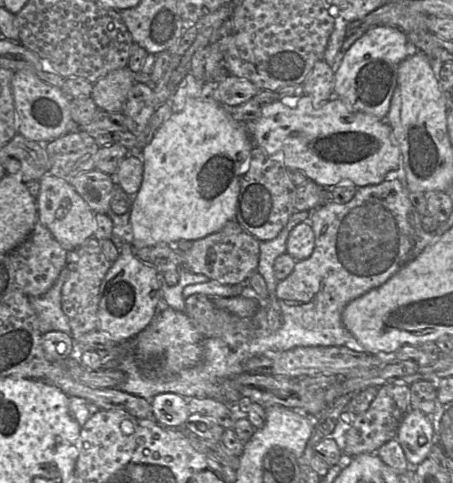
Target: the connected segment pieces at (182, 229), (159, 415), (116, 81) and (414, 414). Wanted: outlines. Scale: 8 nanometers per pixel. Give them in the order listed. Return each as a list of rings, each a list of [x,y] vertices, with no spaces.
[[[213,97],[188,98],[185,101],[183,110],[180,112],[173,112],[159,127],[152,140],[142,149],[143,178],[140,189],[132,198],[129,218],[133,234],[132,246],[134,249],[158,244],[170,244],[173,246],[173,244],[179,240],[196,241],[220,231],[228,221],[235,219],[237,201],[240,194],[240,180],[250,158],[252,149],[244,122],[236,120],[225,106],[227,105],[222,105]]]
[[[176,393],[156,394],[150,404],[156,421],[165,428],[183,428],[190,416],[186,399]]]
[[[127,66],[113,70],[93,84],[91,98],[99,110],[107,112],[122,112],[131,87],[136,83],[135,74]]]
[[[409,410],[397,430],[395,439],[401,445],[408,463],[420,464],[428,458],[433,445],[431,416],[420,410]]]

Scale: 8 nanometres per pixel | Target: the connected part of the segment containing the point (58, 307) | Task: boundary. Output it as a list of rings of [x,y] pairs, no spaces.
[[[64,267],[47,293],[42,296],[28,296],[37,316],[38,329],[42,334],[61,331],[71,336],[71,327],[61,303],[61,290],[68,275],[69,270]]]

